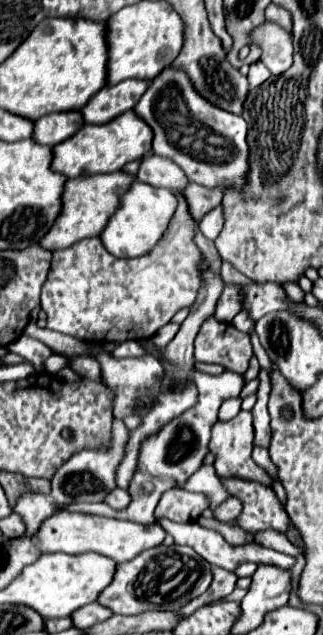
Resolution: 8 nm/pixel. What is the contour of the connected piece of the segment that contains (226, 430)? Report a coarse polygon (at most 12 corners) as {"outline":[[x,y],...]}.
{"outline":[[241,410],[213,426],[209,450],[221,478],[271,488],[251,458],[253,416]]}

